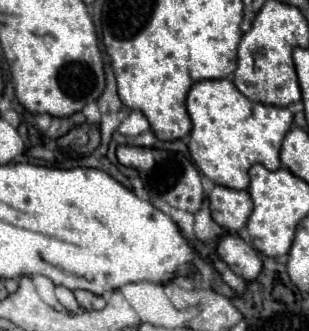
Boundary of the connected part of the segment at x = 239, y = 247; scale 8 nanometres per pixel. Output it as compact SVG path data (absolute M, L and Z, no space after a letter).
M228 234L220 240L218 256L244 280L256 280L262 272L262 260L256 250L236 234Z

